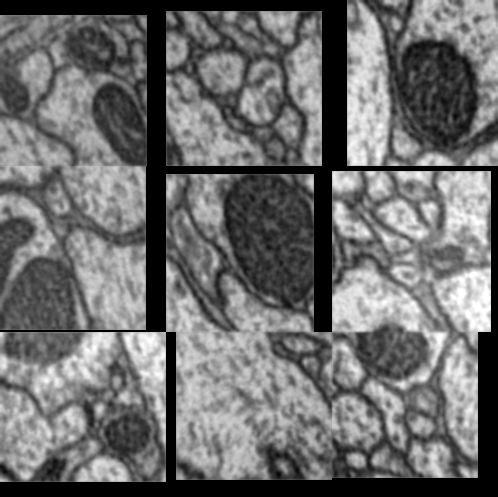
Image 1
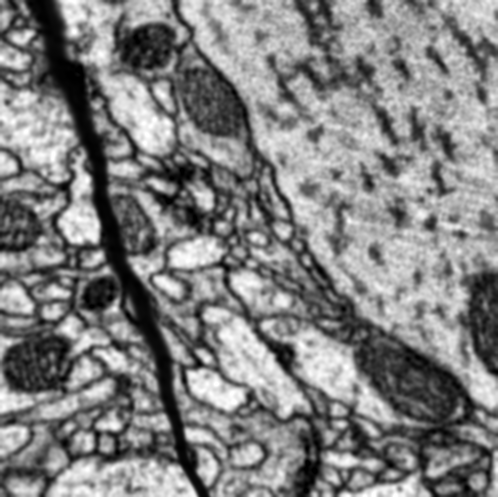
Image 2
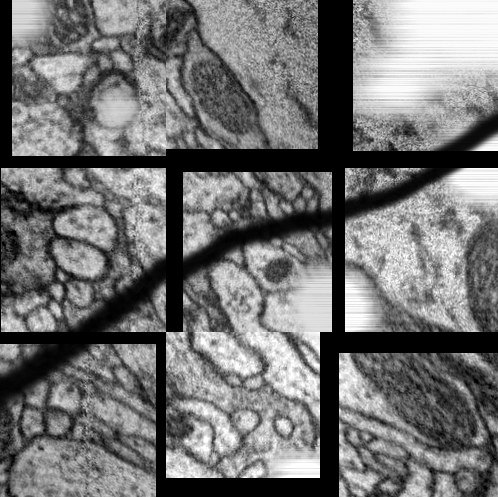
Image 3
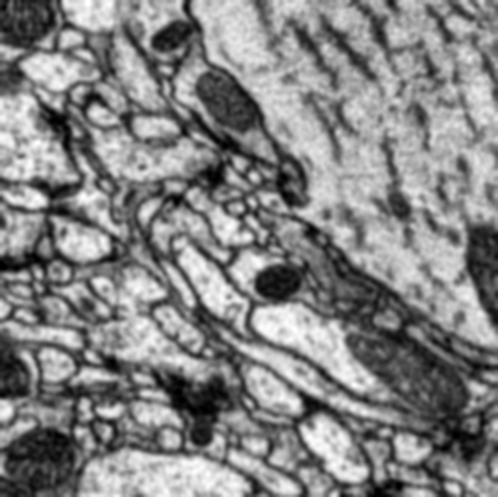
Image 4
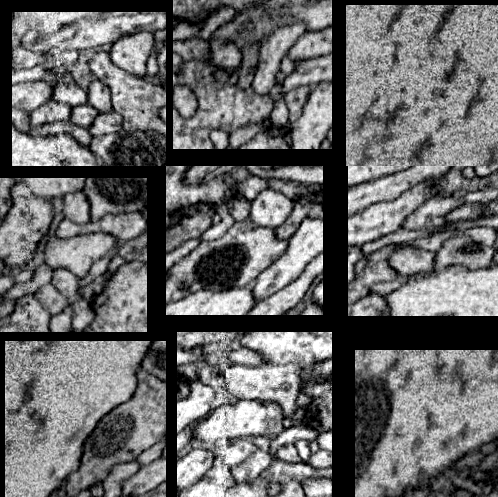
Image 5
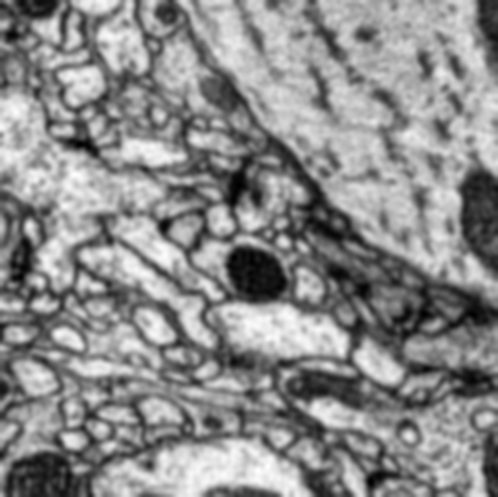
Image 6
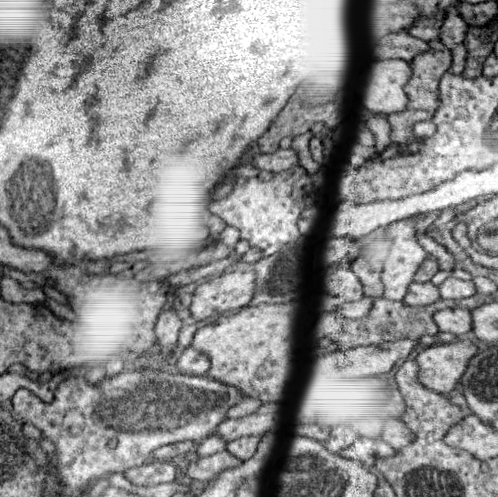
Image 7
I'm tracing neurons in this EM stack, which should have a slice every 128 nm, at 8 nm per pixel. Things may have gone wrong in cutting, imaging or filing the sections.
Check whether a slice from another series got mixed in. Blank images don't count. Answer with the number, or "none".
1

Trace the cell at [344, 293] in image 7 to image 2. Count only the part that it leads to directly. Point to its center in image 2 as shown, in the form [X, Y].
[98, 293]

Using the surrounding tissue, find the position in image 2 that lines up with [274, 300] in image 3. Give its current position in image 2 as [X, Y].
[257, 323]

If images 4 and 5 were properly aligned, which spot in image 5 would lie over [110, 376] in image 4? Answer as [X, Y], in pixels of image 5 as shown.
[72, 62]

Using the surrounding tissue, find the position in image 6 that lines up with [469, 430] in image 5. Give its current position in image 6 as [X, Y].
[386, 245]

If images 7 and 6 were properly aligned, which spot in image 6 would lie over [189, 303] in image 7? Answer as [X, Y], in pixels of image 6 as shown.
[337, 294]

